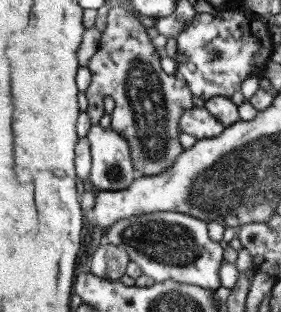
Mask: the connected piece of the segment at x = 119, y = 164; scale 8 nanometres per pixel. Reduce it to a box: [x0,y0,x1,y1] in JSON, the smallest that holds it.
[87,124,137,191]

